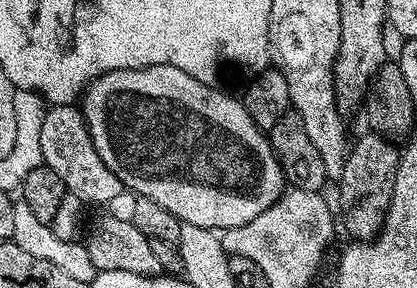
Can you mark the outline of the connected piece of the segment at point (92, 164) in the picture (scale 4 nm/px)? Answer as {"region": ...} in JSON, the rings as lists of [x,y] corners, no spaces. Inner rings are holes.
{"region":[[[50,105],[46,109],[43,116],[43,129],[39,132],[39,148],[41,149],[42,163],[49,166],[51,172],[55,172],[55,176],[59,176],[59,180],[63,180],[66,191],[81,199],[82,203],[101,202],[101,204],[107,204],[113,197],[119,196],[119,192],[123,188],[119,176],[115,176],[115,172],[111,172],[111,168],[107,168],[107,164],[103,164],[103,160],[99,160],[99,152],[95,152],[93,138],[89,134],[89,129],[85,127],[85,119],[81,117],[80,109],[76,105]]]}

